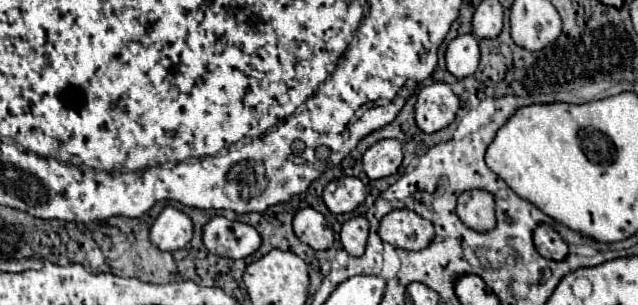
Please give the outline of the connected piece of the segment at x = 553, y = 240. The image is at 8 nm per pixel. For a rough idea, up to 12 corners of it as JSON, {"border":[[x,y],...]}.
{"border":[[539,224],[533,242],[543,258],[563,260],[567,242],[549,226]]}

